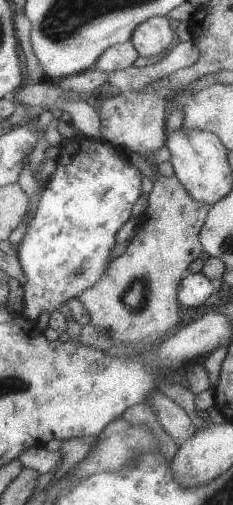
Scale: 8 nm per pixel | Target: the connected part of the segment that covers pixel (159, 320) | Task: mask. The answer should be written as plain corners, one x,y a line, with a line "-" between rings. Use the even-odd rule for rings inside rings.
151,158
145,160
156,172
153,190
148,195
150,204
145,224
125,252
108,264
101,279
77,298
87,309
95,328
109,332
116,344
142,341
141,350
163,343
181,320
178,292
181,282
191,275
189,266
205,251
200,235
212,210
195,201
181,180
159,175

